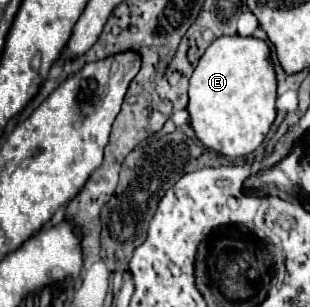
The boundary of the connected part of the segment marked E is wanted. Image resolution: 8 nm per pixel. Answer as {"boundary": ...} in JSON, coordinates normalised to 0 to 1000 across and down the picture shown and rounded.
{"boundary":[[[713,117],[642,189],[610,261],[616,417],[642,463],[726,508],[790,508],[855,456],[894,352],[894,261],[868,150],[829,124]]]}

